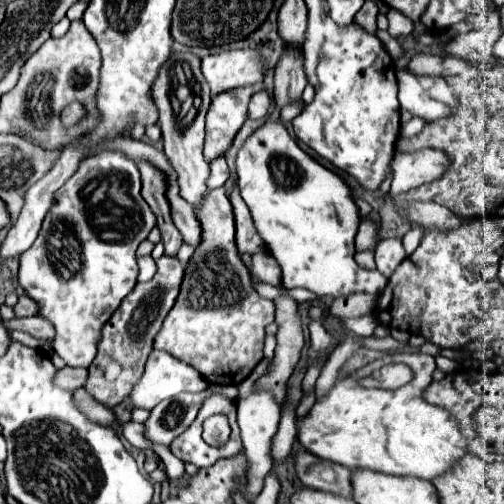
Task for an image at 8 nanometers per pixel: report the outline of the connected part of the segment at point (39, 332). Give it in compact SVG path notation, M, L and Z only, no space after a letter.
M36 315L36 317L24 317L24 319L10 319L10 321L2 321L6 323L8 331L24 331L36 339L52 339L54 337L54 327L50 321L46 321L44 317Z

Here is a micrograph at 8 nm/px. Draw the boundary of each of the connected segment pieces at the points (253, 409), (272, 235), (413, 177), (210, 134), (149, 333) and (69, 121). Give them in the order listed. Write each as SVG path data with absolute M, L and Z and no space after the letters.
M262 359L254 371L250 373L250 377L246 377L246 381L238 383L238 425L242 431L242 443L244 443L244 453L248 459L248 487L244 491L244 499L254 503L254 499L260 495L260 491L264 489L264 477L268 475L268 471L272 469L272 459L270 459L270 441L274 437L274 433L278 431L278 419L280 419L280 405L276 403L272 391L268 389L258 389L256 381L260 377L264 377L268 373L272 361Z
M264 123L242 145L236 157L240 195L246 201L254 225L282 269L282 285L286 289L302 287L320 297L346 297L350 293L379 294L388 283L378 270L366 270L354 261L354 235L360 225L360 211L354 203L352 189L334 171L320 165L290 137L282 123Z
M420 149L418 153L396 153L392 169L394 179L390 187L390 195L398 195L420 187L428 181L442 177L450 165L450 157L442 153L442 149Z
M262 83L252 87L238 87L212 97L212 105L206 115L206 143L204 143L206 161L212 161L228 151L234 135L248 117L248 101L252 93L260 89L264 89Z
M162 255L160 259L156 259L156 267L158 271L152 277L152 281L136 283L134 291L130 291L124 297L118 311L104 325L102 339L98 343L98 355L88 369L90 375L84 387L92 397L96 397L96 401L100 401L110 409L116 407L120 401L124 401L126 395L130 395L134 383L144 373L144 363L152 351L154 337L160 331L162 321L172 309L180 291L180 283L184 277L182 263L176 257Z
M74 101L74 103L66 105L66 109L62 109L62 113L60 113L60 121L62 121L64 127L72 127L72 125L80 123L86 115L88 115L86 107L84 107L82 103L76 103L76 101Z

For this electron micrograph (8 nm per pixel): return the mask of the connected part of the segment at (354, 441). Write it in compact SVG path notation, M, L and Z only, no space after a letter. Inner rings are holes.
M388 353L382 359L376 359L362 369L358 369L358 381L336 381L330 391L322 397L316 399L314 407L308 411L306 417L298 419L296 423L296 439L298 443L310 451L312 455L344 465L348 469L372 469L380 473L390 473L390 475L412 475L420 479L432 481L440 473L448 471L464 453L466 453L466 443L462 439L462 433L456 425L456 421L446 413L442 407L434 407L422 399L422 391L426 385L432 382L432 373L436 369L434 357L426 353ZM384 363L406 363L414 371L414 381L408 383L406 387L386 391L386 389L366 389L358 381L362 377L368 377L374 369L380 369Z

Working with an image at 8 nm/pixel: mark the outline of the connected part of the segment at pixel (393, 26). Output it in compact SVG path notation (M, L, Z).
M390 9L386 17L388 17L388 21L390 21L388 33L390 33L392 37L406 37L406 35L410 35L410 33L412 33L412 29L414 29L412 21L410 21L406 15L402 15L400 11Z

